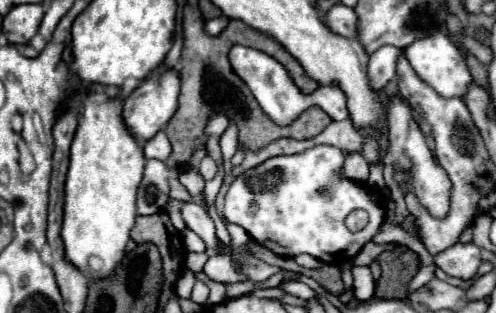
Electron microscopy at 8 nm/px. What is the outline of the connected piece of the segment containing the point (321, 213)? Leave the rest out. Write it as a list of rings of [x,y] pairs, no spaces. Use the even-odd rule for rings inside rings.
[[[314,146],[302,154],[294,156],[274,156],[262,164],[258,164],[252,170],[246,170],[244,174],[236,176],[230,184],[226,198],[224,198],[224,218],[232,224],[242,226],[258,244],[266,246],[278,256],[298,256],[298,254],[310,254],[326,264],[340,264],[344,260],[352,260],[366,242],[372,240],[372,236],[378,232],[382,220],[384,220],[384,204],[380,200],[378,192],[368,192],[366,184],[354,184],[348,178],[338,178],[338,172],[342,168],[344,156],[334,146]],[[256,204],[256,212],[250,214],[250,206]],[[352,210],[366,210],[370,214],[370,224],[360,232],[350,232],[344,224],[344,218]]]

